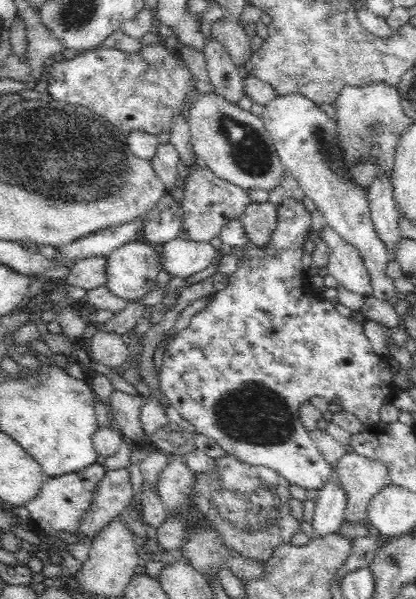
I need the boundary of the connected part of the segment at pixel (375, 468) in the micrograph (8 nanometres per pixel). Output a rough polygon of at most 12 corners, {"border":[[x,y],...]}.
{"border":[[354,452],[332,468],[346,498],[344,520],[366,519],[390,484],[386,468]]}

